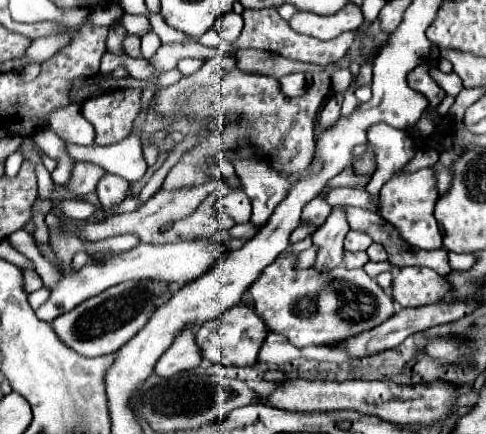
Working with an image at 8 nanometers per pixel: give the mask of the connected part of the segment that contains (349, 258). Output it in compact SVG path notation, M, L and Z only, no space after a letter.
M344 252L344 266L346 268L362 268L368 262L366 252Z

